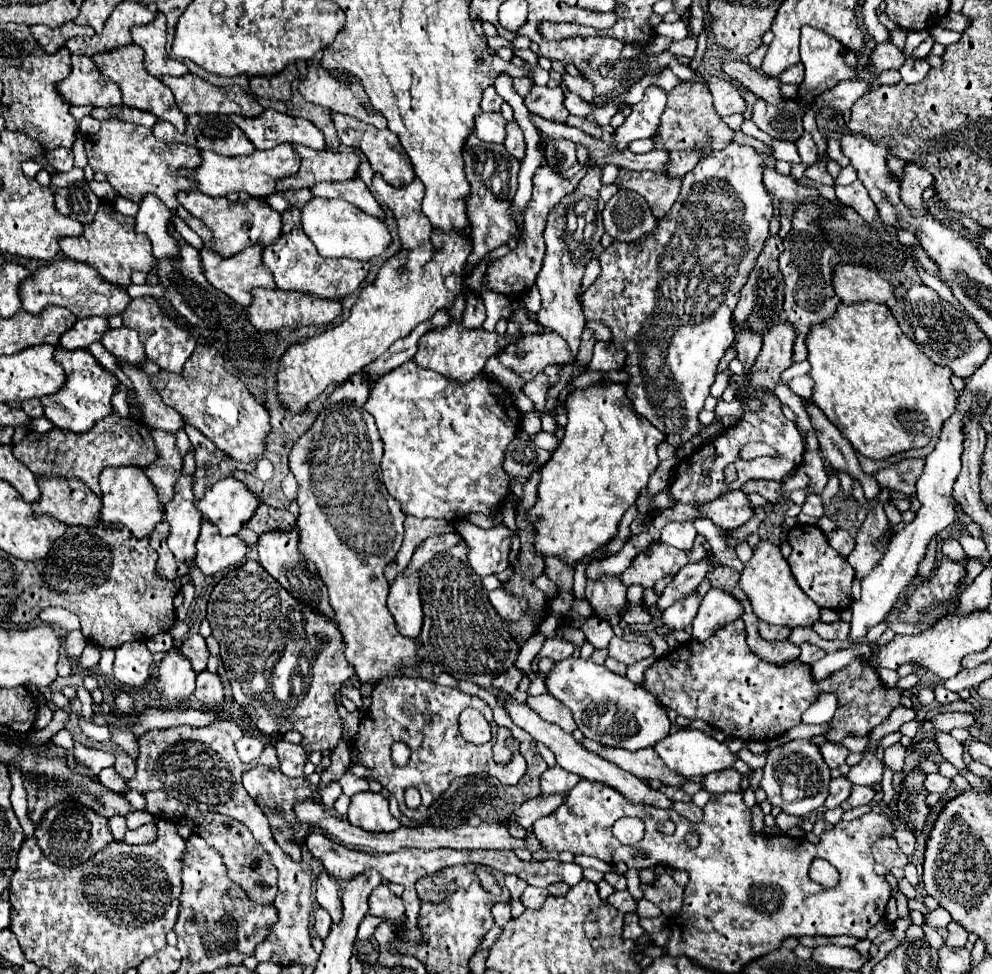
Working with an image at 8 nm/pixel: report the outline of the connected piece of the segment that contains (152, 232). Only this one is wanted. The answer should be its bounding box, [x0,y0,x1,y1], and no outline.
[137,196,179,258]

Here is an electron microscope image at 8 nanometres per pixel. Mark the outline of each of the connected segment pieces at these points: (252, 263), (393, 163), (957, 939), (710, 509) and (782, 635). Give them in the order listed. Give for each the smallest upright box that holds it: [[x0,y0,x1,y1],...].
[[201,246,275,306],[331,114,415,188],[945,922,968,948],[695,490,753,530],[759,622,791,640]]

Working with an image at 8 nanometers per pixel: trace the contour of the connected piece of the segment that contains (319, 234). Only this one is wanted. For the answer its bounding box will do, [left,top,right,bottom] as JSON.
[301,198,391,262]

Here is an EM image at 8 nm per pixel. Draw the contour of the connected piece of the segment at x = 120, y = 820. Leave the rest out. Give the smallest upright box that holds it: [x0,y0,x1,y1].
[109,816,127,840]

